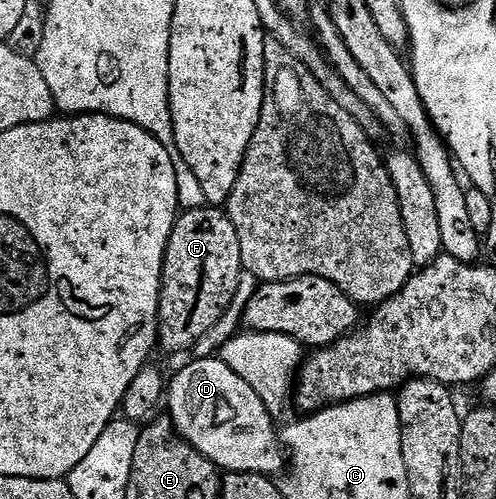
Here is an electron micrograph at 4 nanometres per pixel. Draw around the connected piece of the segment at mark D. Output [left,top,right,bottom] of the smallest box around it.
[168,357,284,477]

